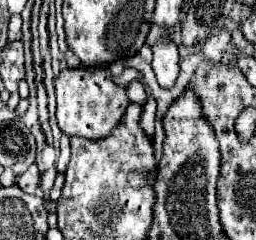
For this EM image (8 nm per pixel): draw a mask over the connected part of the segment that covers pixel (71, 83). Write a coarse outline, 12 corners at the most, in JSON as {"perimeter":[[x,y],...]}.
{"perimeter":[[107,68],[55,78],[67,136],[105,138],[129,100]]}

